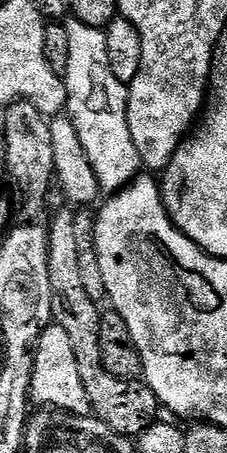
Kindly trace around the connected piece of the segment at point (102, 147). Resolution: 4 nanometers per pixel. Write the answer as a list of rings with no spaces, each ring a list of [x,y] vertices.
[[[75,17],[69,18],[67,23],[68,75],[63,76],[68,87],[66,115],[77,129],[101,192],[115,193],[128,186],[142,171],[140,154],[134,145],[134,137],[130,137],[128,88],[110,73],[104,31],[90,28]]]

